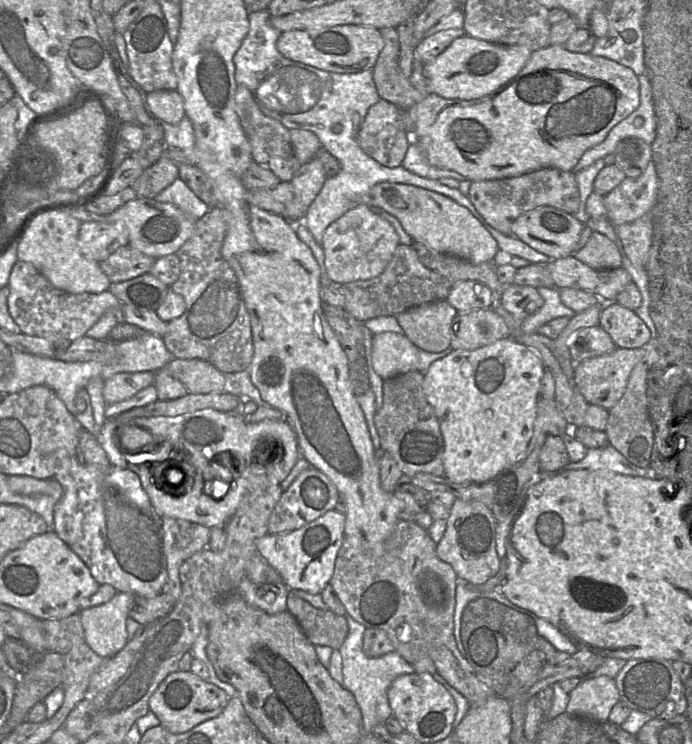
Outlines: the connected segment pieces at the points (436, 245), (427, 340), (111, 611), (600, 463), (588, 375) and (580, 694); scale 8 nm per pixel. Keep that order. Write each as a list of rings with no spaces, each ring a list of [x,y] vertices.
[[[378,183],[359,196],[355,204],[382,209],[396,217],[415,242],[438,253],[456,256],[472,264],[492,262],[499,251],[493,236],[469,212],[453,199],[437,192],[402,183]]]
[[[440,300],[408,309],[396,317],[417,348],[439,353],[450,347],[452,322],[457,315],[458,311],[447,300]]]
[[[117,592],[108,602],[79,612],[85,640],[99,656],[110,658],[127,644],[126,620],[135,598],[131,593]]]
[[[612,445],[588,449],[586,456],[578,462],[571,462],[561,470],[610,470],[619,474],[656,478],[656,472],[651,467],[641,468],[629,462]]]
[[[616,348],[610,353],[575,363],[573,383],[589,405],[612,409],[623,396],[631,372],[645,357],[646,348]]]
[[[605,675],[583,678],[569,696],[566,713],[601,724],[609,720],[613,706],[620,701],[615,679]]]

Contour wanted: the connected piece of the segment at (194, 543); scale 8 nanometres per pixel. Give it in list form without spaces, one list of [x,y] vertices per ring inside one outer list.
[[[163,517],[162,522],[168,577],[161,593],[178,600],[182,594],[179,568],[192,555],[208,547],[211,529],[198,523],[171,517]]]

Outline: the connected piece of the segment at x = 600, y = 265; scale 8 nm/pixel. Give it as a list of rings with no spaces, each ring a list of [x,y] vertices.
[[[593,231],[582,249],[574,253],[580,262],[595,270],[622,267],[622,255],[617,245],[598,231]]]

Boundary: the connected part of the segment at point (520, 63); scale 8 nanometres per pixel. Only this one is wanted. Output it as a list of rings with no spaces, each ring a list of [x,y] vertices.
[[[464,34],[432,61],[423,64],[429,93],[446,99],[481,98],[513,79],[525,66],[532,51],[523,45],[500,45]]]

